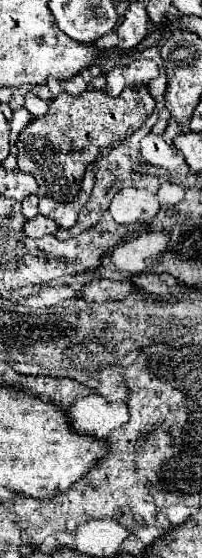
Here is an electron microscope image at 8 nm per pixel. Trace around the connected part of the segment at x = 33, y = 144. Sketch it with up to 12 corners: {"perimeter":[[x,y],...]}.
{"perimeter":[[147,86],[119,98],[57,94],[17,140],[41,194],[71,202],[87,164],[155,110]]}

